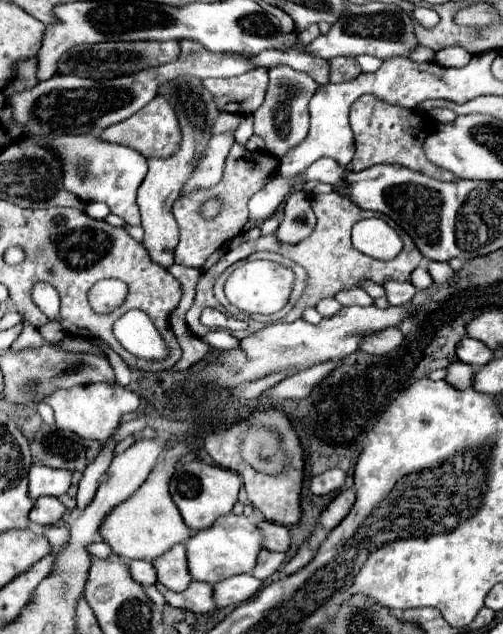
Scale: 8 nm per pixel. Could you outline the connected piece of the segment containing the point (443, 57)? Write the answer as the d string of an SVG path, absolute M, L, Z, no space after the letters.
M446 47L436 52L434 62L444 67L462 67L462 65L467 65L471 58L472 55L462 47Z

